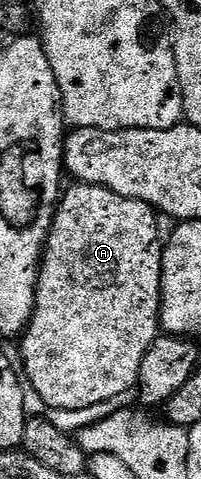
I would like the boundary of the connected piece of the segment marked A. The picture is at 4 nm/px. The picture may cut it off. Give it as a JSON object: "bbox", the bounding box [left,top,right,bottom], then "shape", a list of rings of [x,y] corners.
{"bbox":[19,182,162,410],"shape":[[[80,182],[66,187],[61,193],[57,213],[53,216],[53,225],[49,238],[45,241],[45,251],[41,258],[41,267],[37,274],[37,304],[33,307],[33,319],[23,333],[19,349],[24,360],[23,376],[27,384],[35,389],[39,397],[49,408],[59,410],[83,410],[84,407],[98,405],[109,398],[127,391],[137,383],[139,366],[143,366],[143,354],[151,347],[161,328],[161,253],[162,241],[157,241],[158,213],[147,202],[135,198],[123,198],[98,184]]]}

